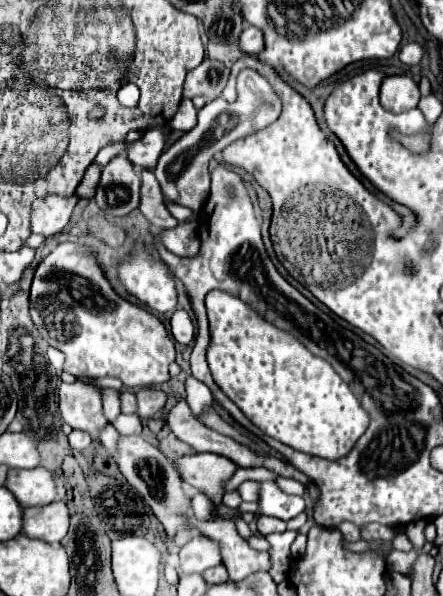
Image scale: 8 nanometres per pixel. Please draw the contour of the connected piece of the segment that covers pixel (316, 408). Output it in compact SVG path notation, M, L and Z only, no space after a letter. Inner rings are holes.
M208 292L206 310L210 324L208 366L212 378L220 386L220 390L232 402L236 402L236 406L254 426L258 426L266 436L276 438L296 450L328 460L342 458L356 444L356 440L368 428L370 416L360 406L348 384L334 372L334 368L326 360L312 356L312 352L308 352L294 336L288 336L284 330L266 322L260 314L248 308L248 304L244 304L236 296L230 296L228 292Z

